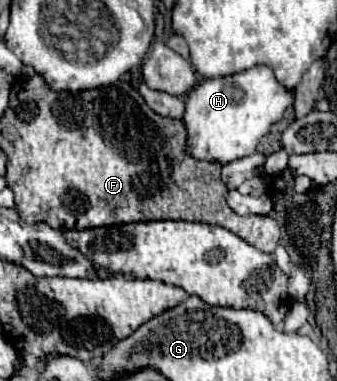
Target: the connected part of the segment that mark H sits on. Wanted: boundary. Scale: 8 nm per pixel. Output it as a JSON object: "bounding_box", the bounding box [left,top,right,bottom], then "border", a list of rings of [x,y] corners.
{"bounding_box":[184,65,292,163],"border":[[[256,65],[252,69],[246,69],[236,75],[218,77],[218,79],[206,79],[198,87],[190,91],[190,99],[186,99],[186,113],[184,113],[184,125],[188,131],[188,153],[198,159],[206,161],[218,161],[218,163],[230,163],[248,155],[256,153],[256,145],[260,139],[270,131],[270,127],[282,119],[284,111],[292,105],[292,93],[280,85],[266,65]]]}

